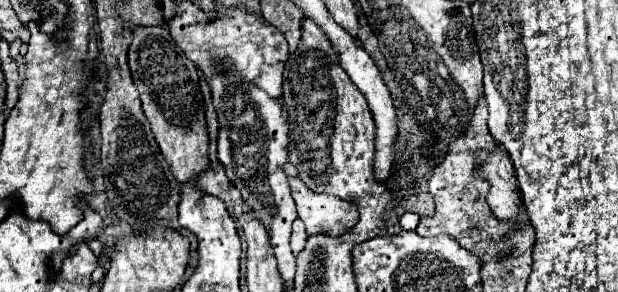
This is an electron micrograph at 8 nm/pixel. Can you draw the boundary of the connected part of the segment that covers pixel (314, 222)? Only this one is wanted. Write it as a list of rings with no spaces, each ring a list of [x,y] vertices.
[[[289,177],[289,187],[297,203],[299,219],[305,223],[309,235],[325,231],[327,235],[341,235],[345,229],[353,227],[357,209],[339,197],[319,195],[307,189],[301,179]]]

